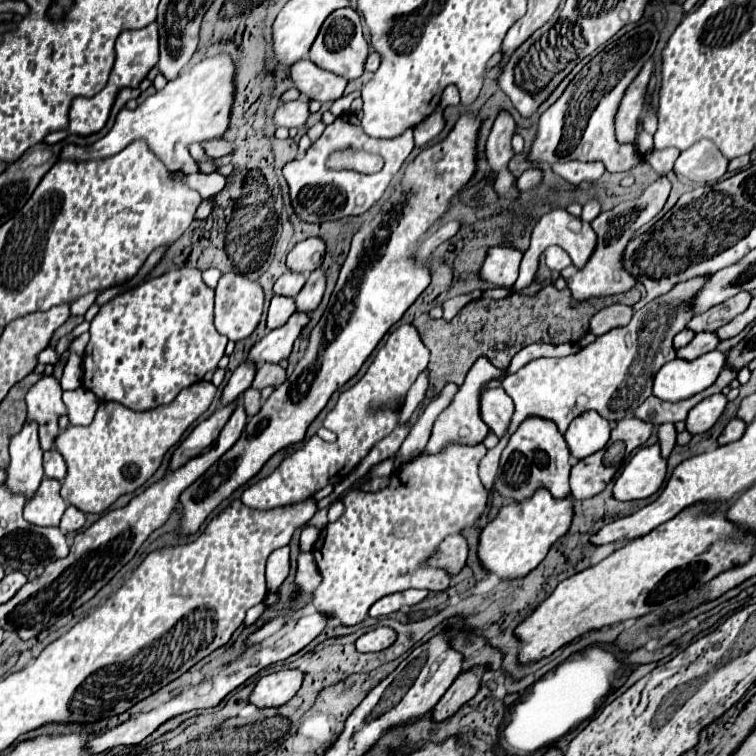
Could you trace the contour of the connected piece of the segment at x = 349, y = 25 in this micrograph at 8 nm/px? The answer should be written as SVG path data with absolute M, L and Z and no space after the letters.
M341 7L335 9L329 19L323 23L311 51L309 57L315 65L319 65L325 71L331 71L335 75L343 75L343 73L351 73L351 75L343 75L345 79L357 79L363 73L363 63L367 57L367 41L363 37L363 29L361 29L361 19L357 15L355 9L351 7Z

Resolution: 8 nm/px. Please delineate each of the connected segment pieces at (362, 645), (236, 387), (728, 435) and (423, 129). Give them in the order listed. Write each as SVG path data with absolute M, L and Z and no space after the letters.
M377 627L373 631L367 631L363 633L355 645L357 645L357 651L383 651L387 649L389 645L393 645L397 639L397 633L389 627Z
M251 363L239 365L239 367L233 371L229 383L225 385L225 389L223 389L223 393L221 393L221 405L225 407L225 405L233 403L247 387L251 387L253 377L255 377L255 365L251 365Z
M731 419L731 421L727 423L727 427L723 429L723 433L719 435L717 443L719 443L719 445L733 443L733 441L737 441L743 433L745 433L745 423L743 423L741 419Z
M437 107L427 119L423 119L423 123L419 123L419 127L415 127L415 149L429 145L443 131L443 127L445 127L443 109Z

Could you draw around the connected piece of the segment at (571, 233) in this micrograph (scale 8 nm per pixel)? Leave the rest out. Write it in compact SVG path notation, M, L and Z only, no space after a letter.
M558 207L543 215L537 225L533 227L533 233L531 233L531 245L529 249L525 251L523 255L523 261L521 261L521 271L519 271L519 279L515 281L515 285L509 289L509 293L515 293L519 289L525 289L529 287L533 281L535 281L535 275L537 275L537 267L539 267L539 257L541 253L549 247L549 245L559 245L563 247L571 259L573 259L573 265L575 267L585 267L587 265L587 259L593 255L595 251L595 243L597 243L597 235L593 229L589 229L587 225L583 225L583 221L575 215L567 213L565 208Z

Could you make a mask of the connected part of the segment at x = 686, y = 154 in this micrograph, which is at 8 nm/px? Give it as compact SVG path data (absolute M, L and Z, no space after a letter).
M707 139L695 143L695 147L689 147L681 152L675 161L675 173L685 175L691 181L713 181L721 179L725 173L725 157L721 151Z

